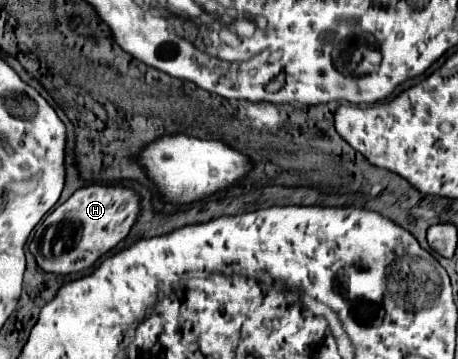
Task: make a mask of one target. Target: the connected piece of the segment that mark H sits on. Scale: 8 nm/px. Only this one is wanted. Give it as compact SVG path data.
M91 184L79 188L33 230L29 252L45 272L73 274L89 270L103 254L115 248L131 230L139 212L139 196L121 184Z

